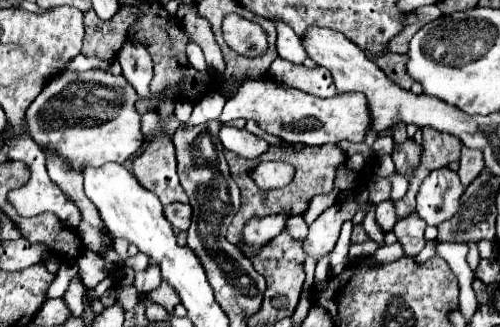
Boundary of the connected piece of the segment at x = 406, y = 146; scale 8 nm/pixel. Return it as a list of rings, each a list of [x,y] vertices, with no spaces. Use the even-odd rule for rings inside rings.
[[[406,139],[406,143],[400,143],[394,147],[392,151],[392,161],[396,165],[396,169],[400,173],[404,173],[406,177],[410,177],[410,169],[414,169],[414,161],[418,161],[418,153],[420,153],[420,145],[414,139]]]

